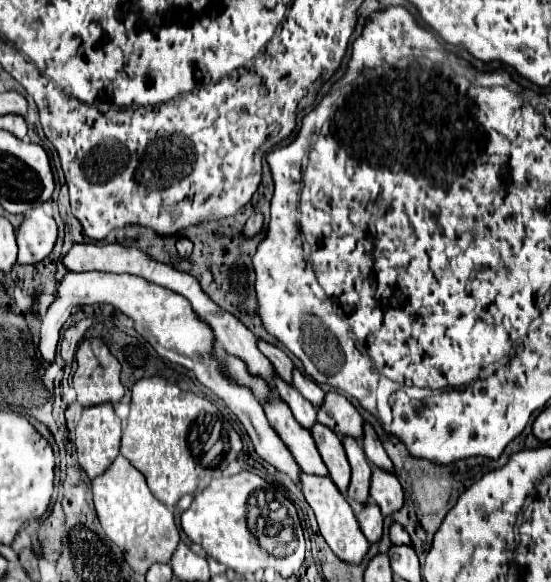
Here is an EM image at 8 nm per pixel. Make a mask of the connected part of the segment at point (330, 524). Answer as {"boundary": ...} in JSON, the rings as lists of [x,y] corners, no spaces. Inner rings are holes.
{"boundary":[[[302,473],[302,481],[300,481],[300,487],[304,491],[304,497],[306,501],[310,503],[310,507],[314,509],[316,513],[316,519],[318,519],[318,527],[320,527],[320,533],[322,537],[326,539],[326,543],[330,545],[330,549],[334,551],[334,555],[338,559],[342,559],[344,563],[352,563],[352,565],[358,565],[362,563],[364,555],[368,553],[370,549],[370,543],[368,539],[364,537],[364,533],[360,531],[360,525],[358,525],[358,519],[350,507],[350,503],[344,499],[344,495],[338,491],[338,487],[334,485],[334,481],[330,477],[316,477],[316,475],[304,475]]]}

